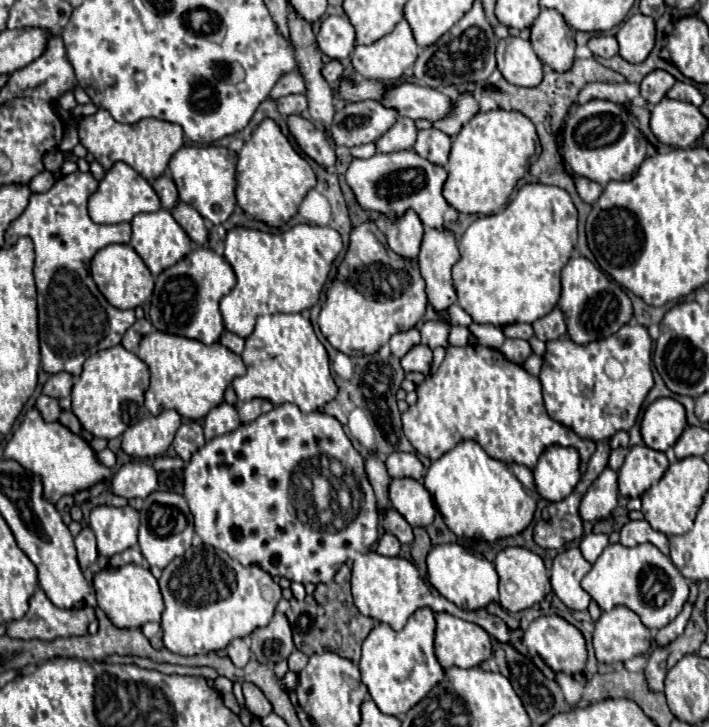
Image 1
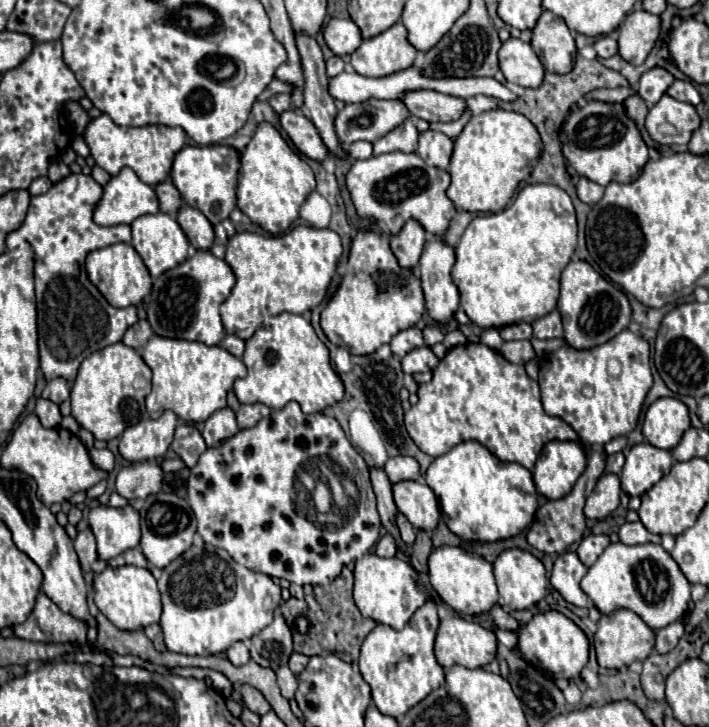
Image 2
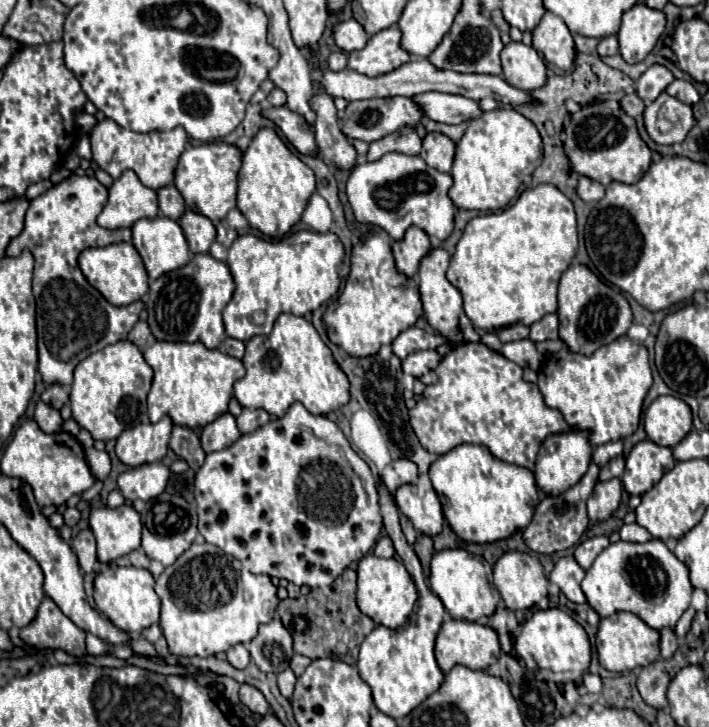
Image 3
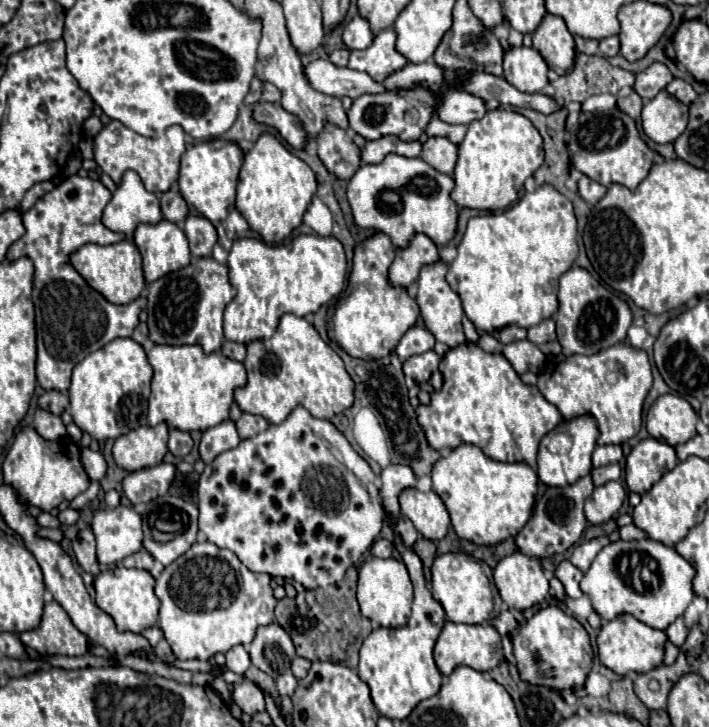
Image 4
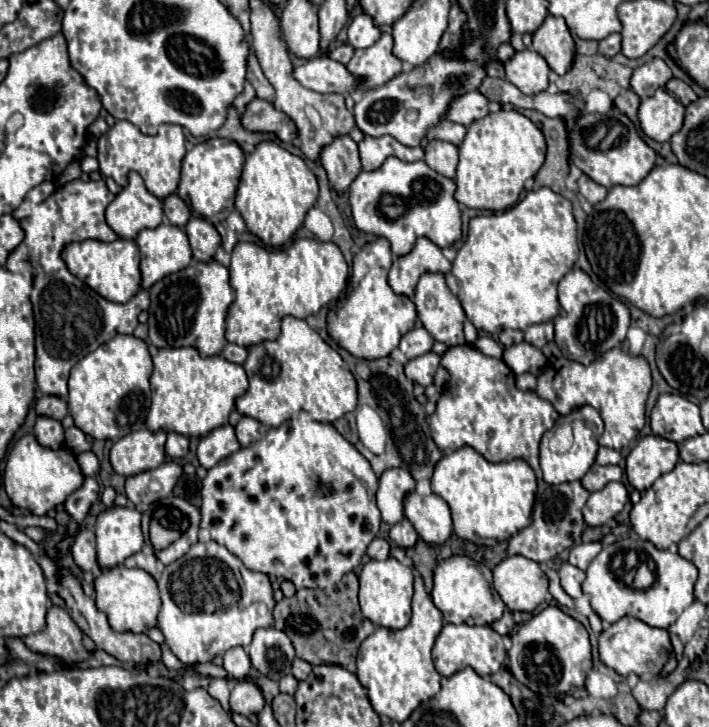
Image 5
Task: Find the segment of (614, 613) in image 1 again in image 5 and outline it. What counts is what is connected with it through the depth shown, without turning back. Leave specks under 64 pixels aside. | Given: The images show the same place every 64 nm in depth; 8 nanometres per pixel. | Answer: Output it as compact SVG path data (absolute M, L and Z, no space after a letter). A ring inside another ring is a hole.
M624 616L602 630L598 638L598 652L600 652L600 660L608 668L616 670L620 676L628 676L630 672L638 676L654 676L660 674L662 666L666 664L668 652L672 652L672 644L666 630L652 628L632 616Z

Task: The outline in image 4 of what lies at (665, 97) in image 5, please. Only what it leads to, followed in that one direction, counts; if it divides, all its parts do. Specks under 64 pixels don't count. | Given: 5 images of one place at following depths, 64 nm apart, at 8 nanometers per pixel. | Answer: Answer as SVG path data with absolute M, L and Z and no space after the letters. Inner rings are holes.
M662 90L642 108L642 128L658 144L674 142L688 126L688 106Z

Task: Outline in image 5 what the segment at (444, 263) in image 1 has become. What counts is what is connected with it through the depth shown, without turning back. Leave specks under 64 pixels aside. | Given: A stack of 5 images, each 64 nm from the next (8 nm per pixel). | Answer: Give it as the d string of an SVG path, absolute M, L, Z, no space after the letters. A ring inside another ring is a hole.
M424 272L418 280L416 286L416 296L414 304L418 308L418 318L422 320L424 328L432 334L434 340L444 342L446 346L460 346L466 344L464 332L462 332L462 322L464 322L464 310L460 308L460 300L450 292L444 274L442 272Z

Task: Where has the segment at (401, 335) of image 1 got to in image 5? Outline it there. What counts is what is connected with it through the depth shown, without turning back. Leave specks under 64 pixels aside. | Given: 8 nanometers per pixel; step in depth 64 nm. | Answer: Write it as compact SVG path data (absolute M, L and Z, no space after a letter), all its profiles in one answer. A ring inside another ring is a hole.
M414 328L400 340L400 350L404 352L406 358L416 358L432 350L434 338L424 330L424 328Z

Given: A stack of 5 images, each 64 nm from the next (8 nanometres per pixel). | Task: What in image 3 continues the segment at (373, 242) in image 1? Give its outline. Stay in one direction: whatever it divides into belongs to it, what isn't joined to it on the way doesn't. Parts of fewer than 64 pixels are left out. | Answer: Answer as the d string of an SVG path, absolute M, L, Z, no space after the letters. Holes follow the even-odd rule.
M376 232L354 244L346 286L322 316L330 342L350 356L376 354L380 346L390 344L400 332L414 326L424 312L418 284L394 266L390 242L386 232Z

